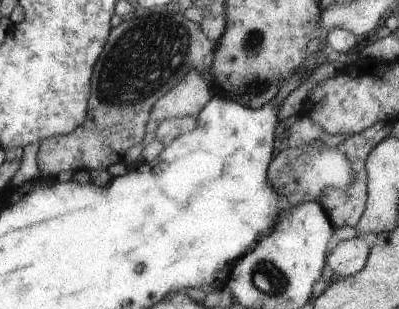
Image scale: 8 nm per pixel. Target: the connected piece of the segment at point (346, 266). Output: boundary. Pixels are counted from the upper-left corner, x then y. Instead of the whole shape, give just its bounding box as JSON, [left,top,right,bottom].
[325,235,370,278]

